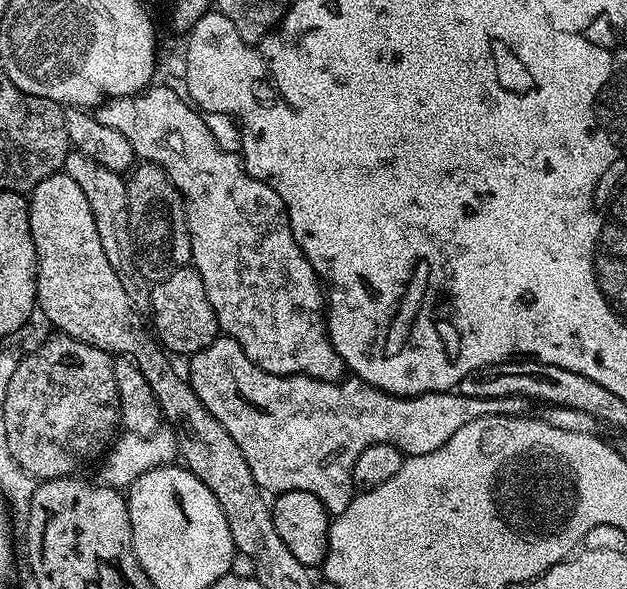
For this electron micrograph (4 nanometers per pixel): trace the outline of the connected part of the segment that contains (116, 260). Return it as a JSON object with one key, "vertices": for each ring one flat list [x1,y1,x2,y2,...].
{"vertices":[[69,151,64,160,62,170,78,187,82,187,82,195,86,195,86,203,90,203,90,211,94,211,94,223,98,226,98,239,102,239,102,251,106,251,106,259,110,259,110,267,118,275,118,283,122,283,126,295,130,295,132,306,141,311,150,305,150,283,140,270,136,268,134,260,134,246,128,232,128,187,129,182,121,174,94,163,86,155]]}

